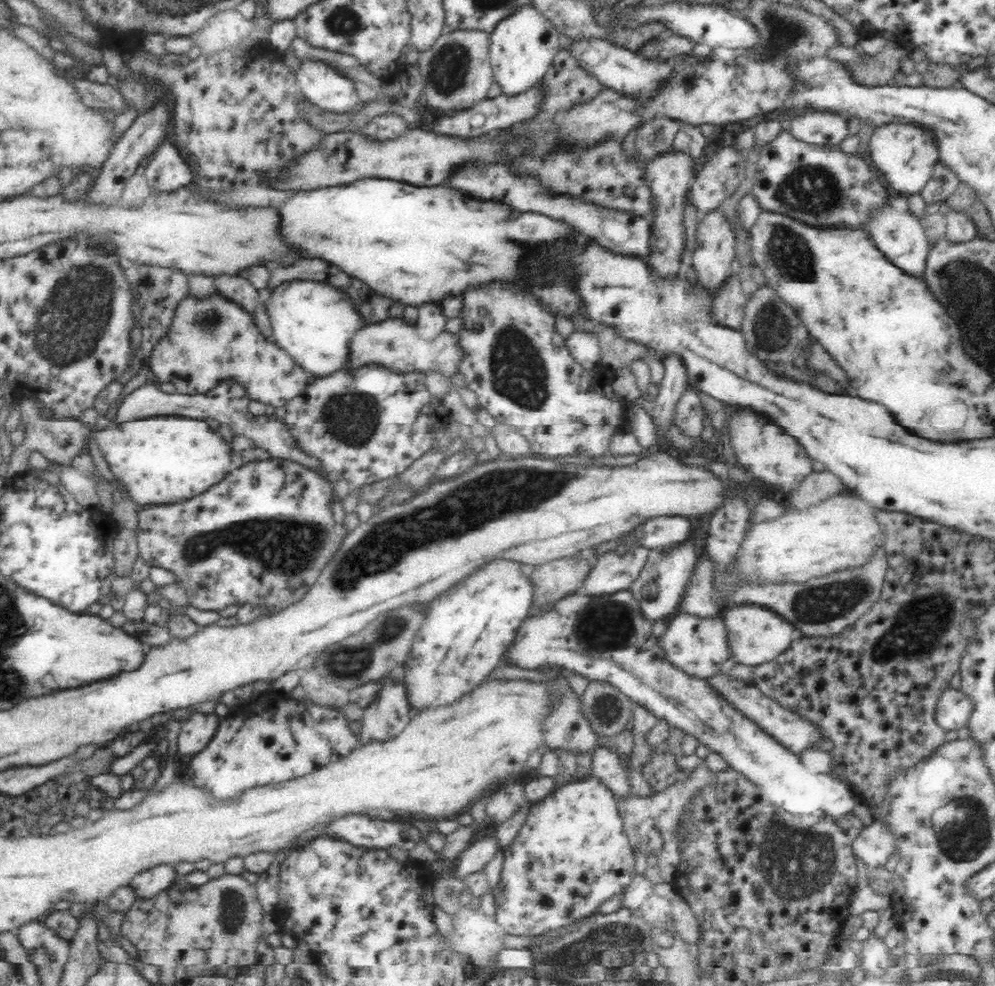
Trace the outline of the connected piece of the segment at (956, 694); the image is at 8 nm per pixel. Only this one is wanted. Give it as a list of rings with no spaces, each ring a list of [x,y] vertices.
[[[953,685],[942,689],[935,703],[934,722],[951,736],[962,734],[971,714],[970,701]]]

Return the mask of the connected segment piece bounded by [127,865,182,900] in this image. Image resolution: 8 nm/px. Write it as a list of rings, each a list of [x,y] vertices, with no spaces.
[[[159,865],[145,869],[130,880],[127,886],[132,889],[135,899],[149,899],[171,886],[182,868],[171,865]]]

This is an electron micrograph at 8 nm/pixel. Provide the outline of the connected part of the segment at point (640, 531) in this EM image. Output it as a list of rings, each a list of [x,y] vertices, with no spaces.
[[[652,516],[634,531],[634,544],[646,550],[672,547],[690,534],[691,519],[680,516]]]

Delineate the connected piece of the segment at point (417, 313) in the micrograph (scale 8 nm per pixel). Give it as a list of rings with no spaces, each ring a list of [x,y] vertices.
[[[424,303],[415,308],[410,315],[418,340],[422,342],[434,342],[440,333],[452,326],[438,303]]]

